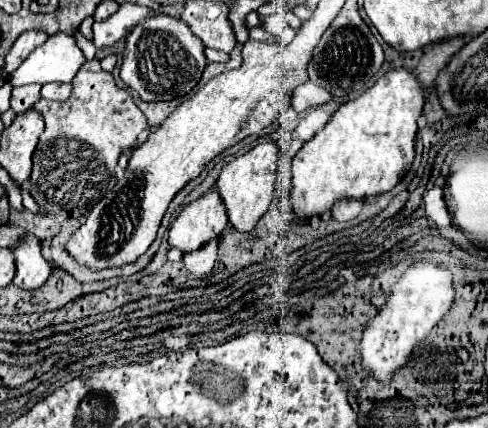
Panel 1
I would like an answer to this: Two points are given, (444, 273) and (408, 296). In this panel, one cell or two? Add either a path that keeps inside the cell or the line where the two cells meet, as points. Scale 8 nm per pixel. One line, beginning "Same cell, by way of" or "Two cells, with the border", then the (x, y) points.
Same cell, by way of (423, 282)

